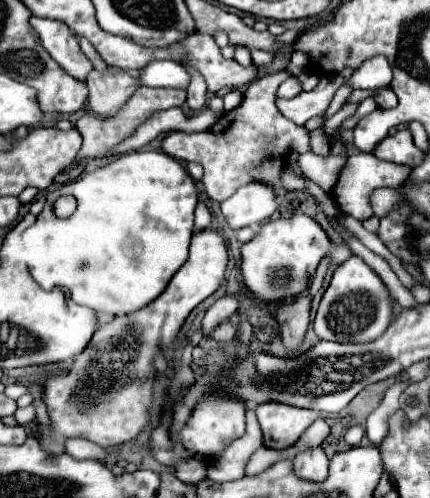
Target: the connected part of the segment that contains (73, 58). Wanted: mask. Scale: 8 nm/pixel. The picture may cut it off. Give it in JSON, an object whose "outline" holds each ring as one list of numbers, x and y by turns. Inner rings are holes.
{"outline":[[31,16,31,26,39,32,41,44,51,54,51,58,61,64,61,68,67,70,71,76,85,82,93,64,81,52,79,40,69,30,69,26,61,20,49,20,39,16]]}

